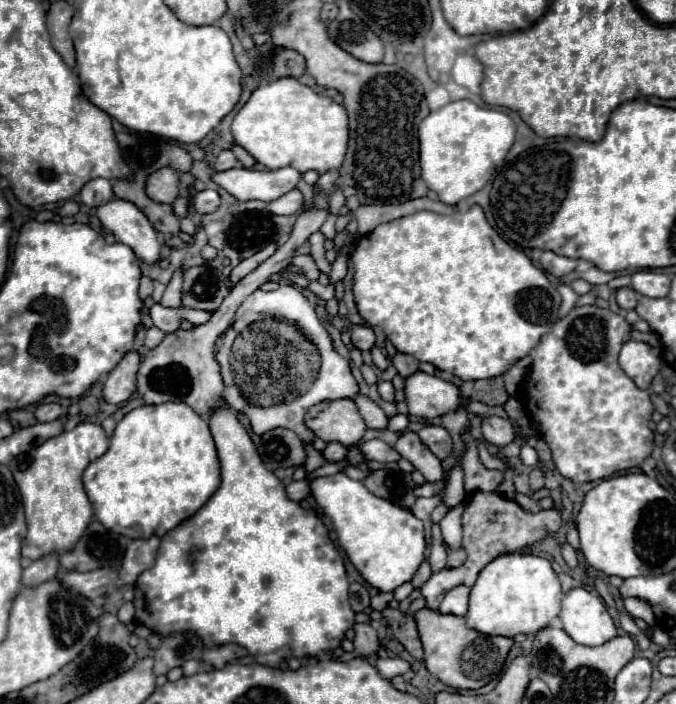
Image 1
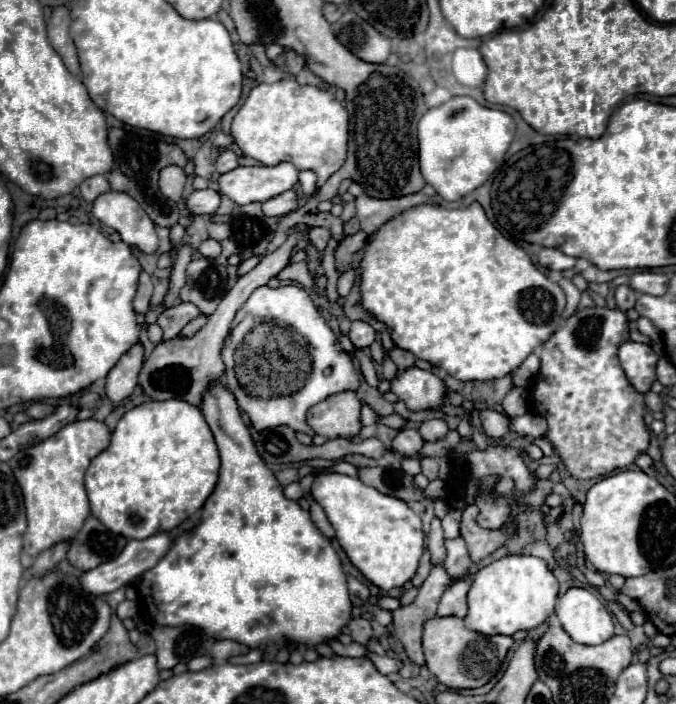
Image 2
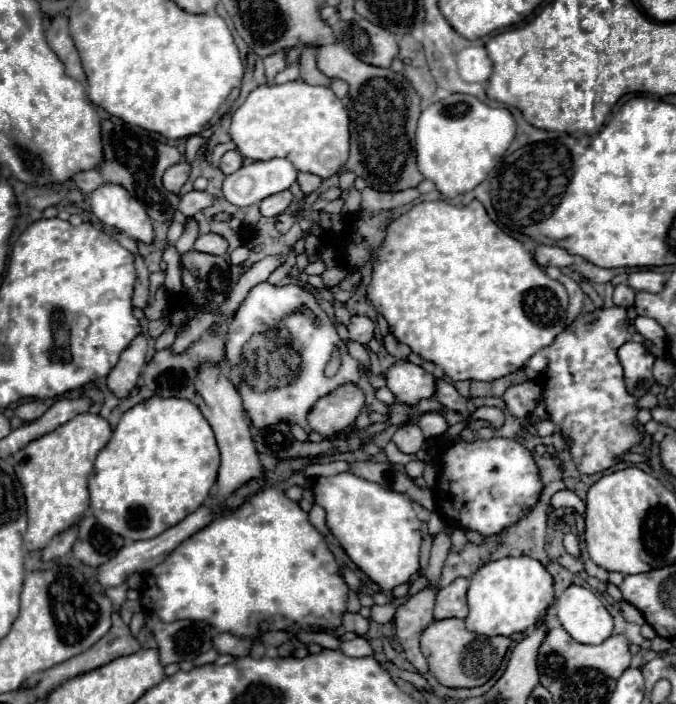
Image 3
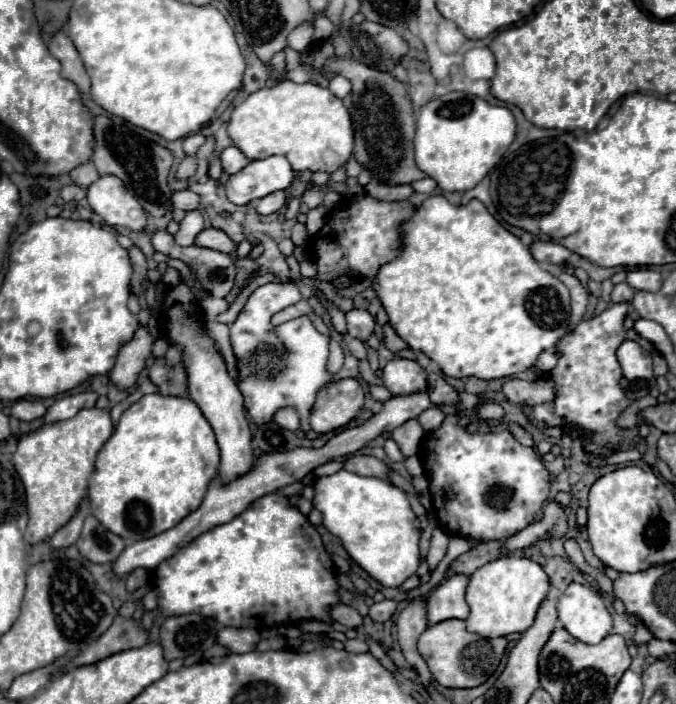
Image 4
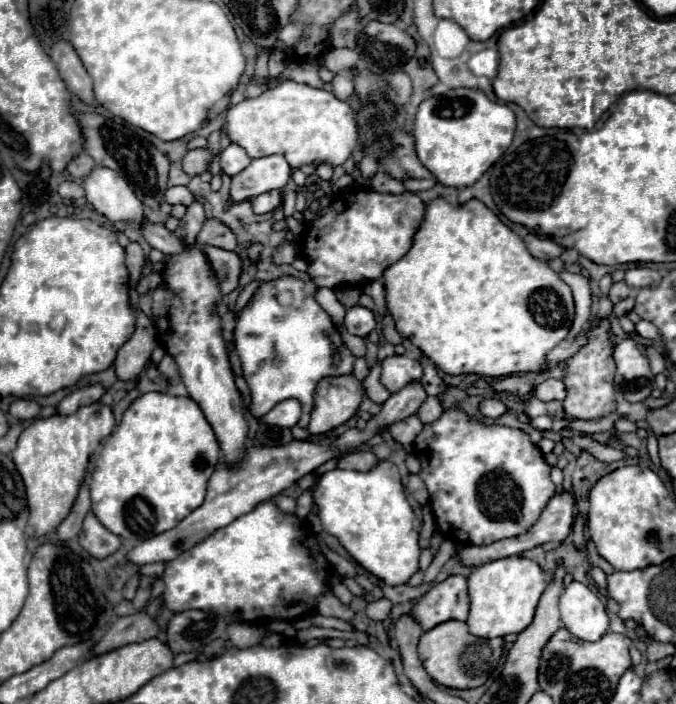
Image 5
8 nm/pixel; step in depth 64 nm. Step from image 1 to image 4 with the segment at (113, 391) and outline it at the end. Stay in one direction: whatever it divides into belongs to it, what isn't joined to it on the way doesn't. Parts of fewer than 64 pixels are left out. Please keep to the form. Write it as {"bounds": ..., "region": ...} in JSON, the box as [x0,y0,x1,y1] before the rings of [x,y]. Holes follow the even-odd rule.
{"bounds":[110,326,156,388],"region":[[[140,326],[136,330],[134,338],[128,344],[124,344],[124,348],[120,348],[118,352],[118,360],[110,372],[112,384],[116,384],[118,388],[130,388],[138,380],[138,374],[146,366],[146,358],[152,350],[154,340],[156,338],[146,326]]]}

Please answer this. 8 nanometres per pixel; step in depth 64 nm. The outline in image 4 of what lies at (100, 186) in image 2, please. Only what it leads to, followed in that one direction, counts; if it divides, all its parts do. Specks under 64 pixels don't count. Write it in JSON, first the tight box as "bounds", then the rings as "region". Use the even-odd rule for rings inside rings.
{"bounds":[70,160,98,188],"region":[[[88,160],[88,162],[72,168],[72,170],[70,170],[70,178],[72,178],[74,184],[86,188],[86,186],[90,186],[94,180],[98,180],[98,172],[96,172],[96,166]]]}

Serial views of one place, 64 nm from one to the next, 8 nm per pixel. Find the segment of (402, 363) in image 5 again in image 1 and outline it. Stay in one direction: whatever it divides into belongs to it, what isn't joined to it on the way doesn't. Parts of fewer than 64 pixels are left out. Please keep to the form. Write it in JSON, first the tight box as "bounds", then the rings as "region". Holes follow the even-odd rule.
{"bounds":[404,370,468,418],"region":[[[420,370],[404,380],[404,396],[408,412],[420,418],[442,416],[468,404],[454,384]]]}

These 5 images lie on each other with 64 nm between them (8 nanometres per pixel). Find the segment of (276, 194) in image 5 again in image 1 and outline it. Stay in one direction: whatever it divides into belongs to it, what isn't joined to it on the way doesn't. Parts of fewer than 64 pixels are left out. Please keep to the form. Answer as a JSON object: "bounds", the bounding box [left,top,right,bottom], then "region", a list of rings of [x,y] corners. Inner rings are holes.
{"bounds":[268,190,304,214],"region":[[[290,190],[288,194],[284,194],[284,196],[280,196],[278,200],[272,200],[272,202],[268,202],[268,212],[272,212],[272,214],[294,214],[294,212],[298,212],[298,210],[302,210],[302,206],[304,206],[304,198],[302,198],[302,194],[300,194],[300,190]]]}

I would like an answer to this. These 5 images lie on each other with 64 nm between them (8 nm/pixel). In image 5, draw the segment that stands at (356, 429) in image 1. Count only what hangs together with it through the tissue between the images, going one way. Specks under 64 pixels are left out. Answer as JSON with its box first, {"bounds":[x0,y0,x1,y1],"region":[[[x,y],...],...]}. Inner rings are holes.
{"bounds":[308,374,364,436],"region":[[[352,374],[328,376],[320,380],[314,392],[316,400],[308,432],[318,436],[344,424],[356,414],[362,396],[364,396],[362,384]]]}

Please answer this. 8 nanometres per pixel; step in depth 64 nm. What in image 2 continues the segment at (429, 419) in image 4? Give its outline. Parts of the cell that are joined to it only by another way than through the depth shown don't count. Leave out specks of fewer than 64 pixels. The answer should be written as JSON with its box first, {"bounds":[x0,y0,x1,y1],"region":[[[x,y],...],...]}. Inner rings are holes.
{"bounds":[420,418,448,442],"region":[[[432,418],[432,420],[426,420],[420,424],[420,434],[426,442],[434,442],[434,440],[440,440],[444,438],[448,432],[448,424],[440,418]]]}

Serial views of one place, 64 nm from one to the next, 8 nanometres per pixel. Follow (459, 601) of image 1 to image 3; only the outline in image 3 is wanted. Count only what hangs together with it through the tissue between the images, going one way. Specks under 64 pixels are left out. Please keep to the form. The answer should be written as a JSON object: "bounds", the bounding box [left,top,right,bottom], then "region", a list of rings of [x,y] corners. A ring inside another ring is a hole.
{"bounds":[434,578,468,620],"region":[[[456,578],[448,586],[440,588],[436,594],[436,606],[434,606],[434,620],[444,618],[466,618],[468,616],[468,604],[466,604],[466,590],[468,580]]]}

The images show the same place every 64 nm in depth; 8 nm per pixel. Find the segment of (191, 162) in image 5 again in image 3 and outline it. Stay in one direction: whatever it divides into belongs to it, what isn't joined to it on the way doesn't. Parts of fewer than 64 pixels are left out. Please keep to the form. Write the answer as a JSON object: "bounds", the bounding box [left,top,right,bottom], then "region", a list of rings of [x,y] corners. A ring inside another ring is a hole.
{"bounds":[164,162,190,194],"region":[[[188,162],[174,164],[174,166],[168,168],[166,174],[164,174],[164,186],[166,186],[166,190],[178,194],[180,188],[182,188],[182,184],[188,180],[188,176],[190,176],[190,164],[188,164]]]}

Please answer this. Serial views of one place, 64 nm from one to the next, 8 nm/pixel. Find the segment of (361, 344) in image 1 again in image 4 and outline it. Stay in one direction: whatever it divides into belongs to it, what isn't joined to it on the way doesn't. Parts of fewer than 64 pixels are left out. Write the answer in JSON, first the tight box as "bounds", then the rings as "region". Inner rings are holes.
{"bounds":[346,308,376,342],"region":[[[358,308],[346,312],[346,322],[348,322],[348,334],[362,342],[368,340],[368,336],[374,332],[374,324],[376,324],[374,316],[370,312],[358,310]]]}

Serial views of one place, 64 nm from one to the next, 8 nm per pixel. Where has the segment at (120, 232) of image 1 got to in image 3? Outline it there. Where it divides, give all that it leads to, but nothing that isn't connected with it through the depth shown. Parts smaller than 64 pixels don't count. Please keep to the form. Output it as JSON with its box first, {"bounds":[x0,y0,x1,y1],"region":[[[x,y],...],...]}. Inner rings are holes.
{"bounds":[90,184,154,242],"region":[[[102,184],[90,194],[92,212],[108,226],[122,230],[134,240],[154,242],[154,230],[142,204],[120,184]]]}

